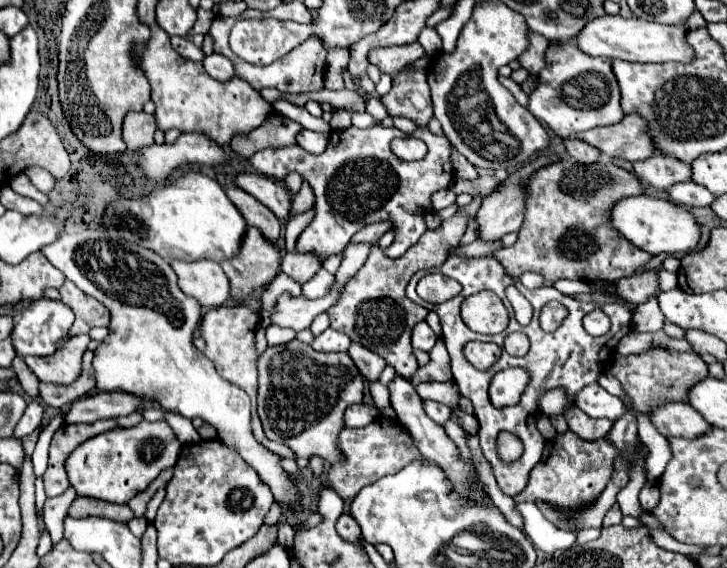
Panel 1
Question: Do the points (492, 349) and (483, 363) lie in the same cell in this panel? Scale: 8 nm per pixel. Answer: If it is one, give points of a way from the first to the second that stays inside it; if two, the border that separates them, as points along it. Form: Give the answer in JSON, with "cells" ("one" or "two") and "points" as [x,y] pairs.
{"cells":"one","points":[[487,353]]}

